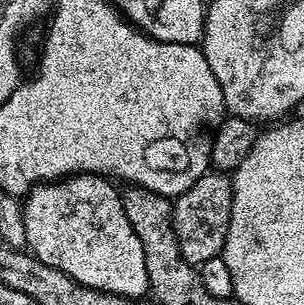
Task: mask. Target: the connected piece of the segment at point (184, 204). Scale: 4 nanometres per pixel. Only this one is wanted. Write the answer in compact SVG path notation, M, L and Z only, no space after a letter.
M209 172L199 178L186 192L175 199L172 208L172 223L180 241L180 251L186 261L199 267L206 260L219 258L224 253L226 232L230 228L232 207L232 180L227 173Z

